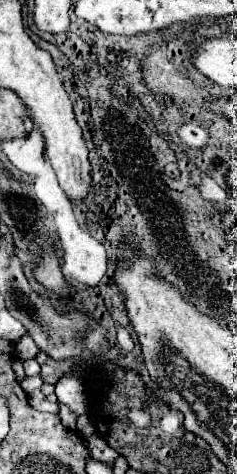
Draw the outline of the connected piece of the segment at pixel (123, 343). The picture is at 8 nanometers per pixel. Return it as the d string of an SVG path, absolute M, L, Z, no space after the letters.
M124 328L118 330L118 346L122 350L122 356L126 356L126 354L130 354L130 350L134 350L134 342L132 342L130 334Z

